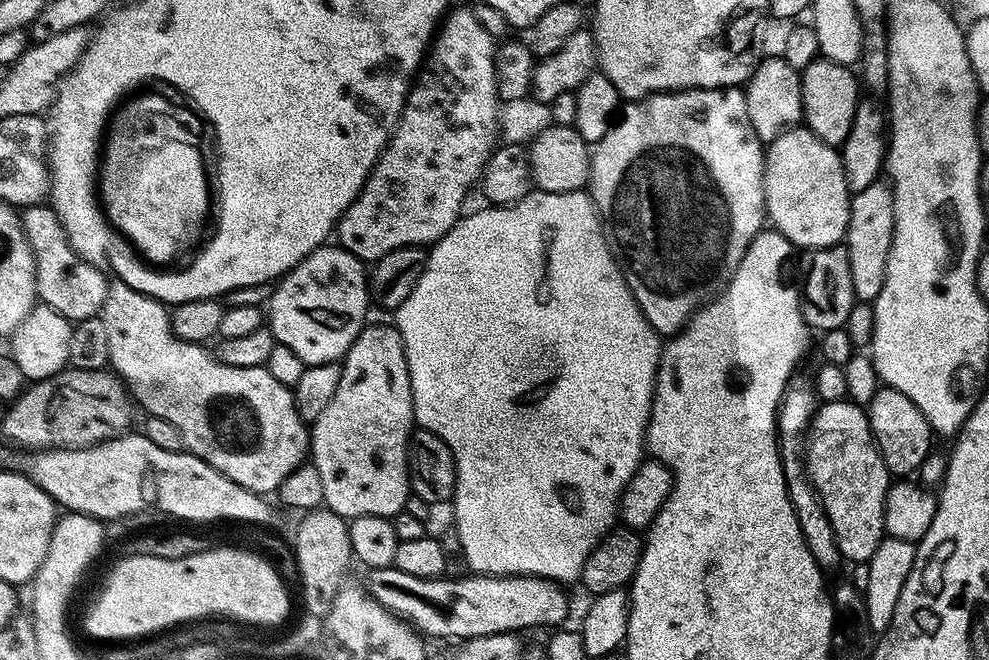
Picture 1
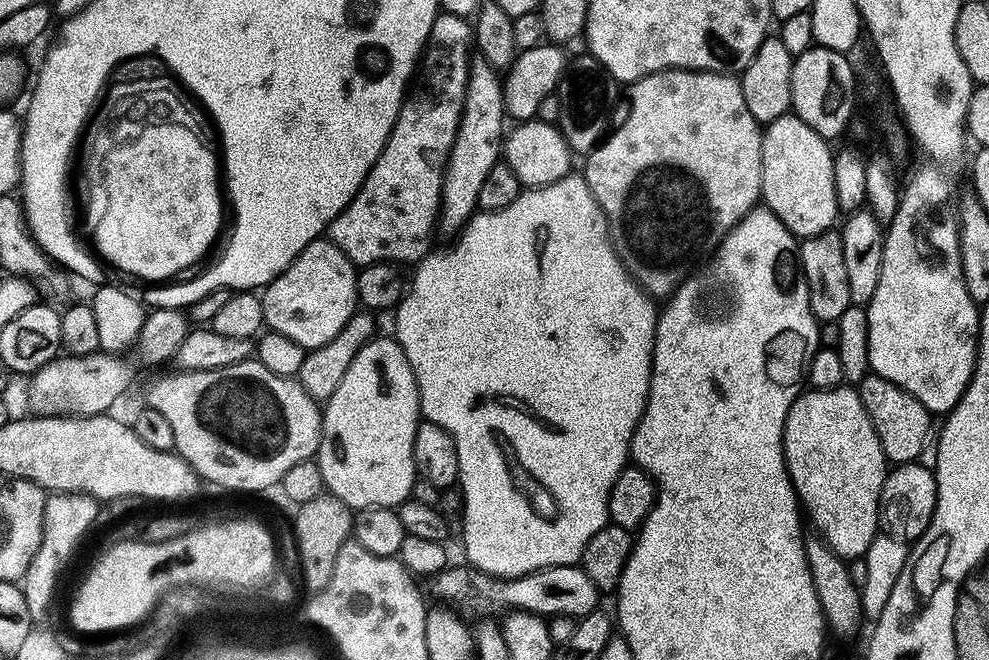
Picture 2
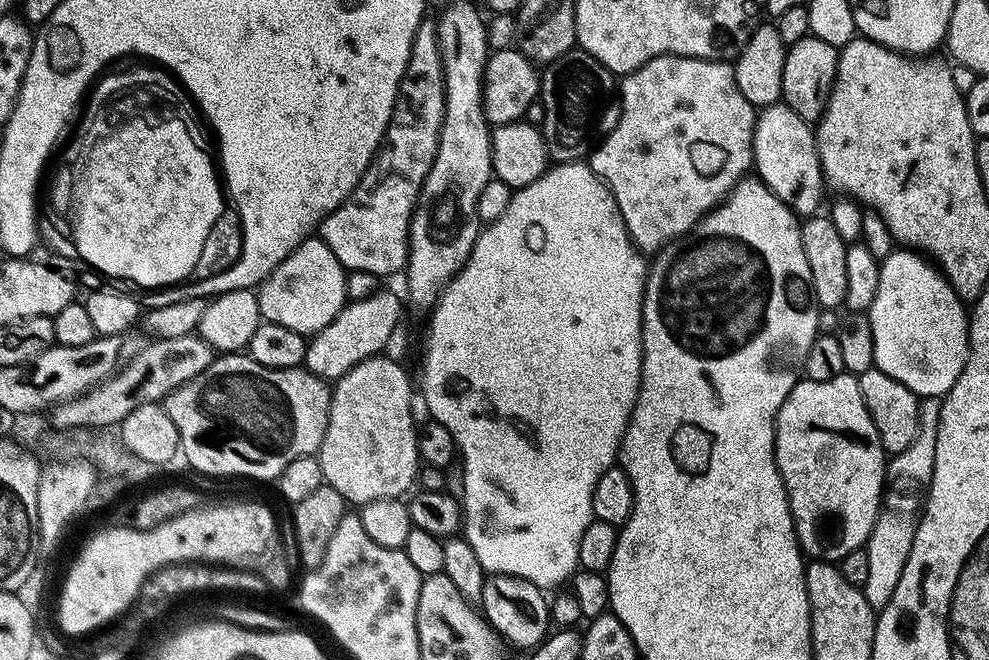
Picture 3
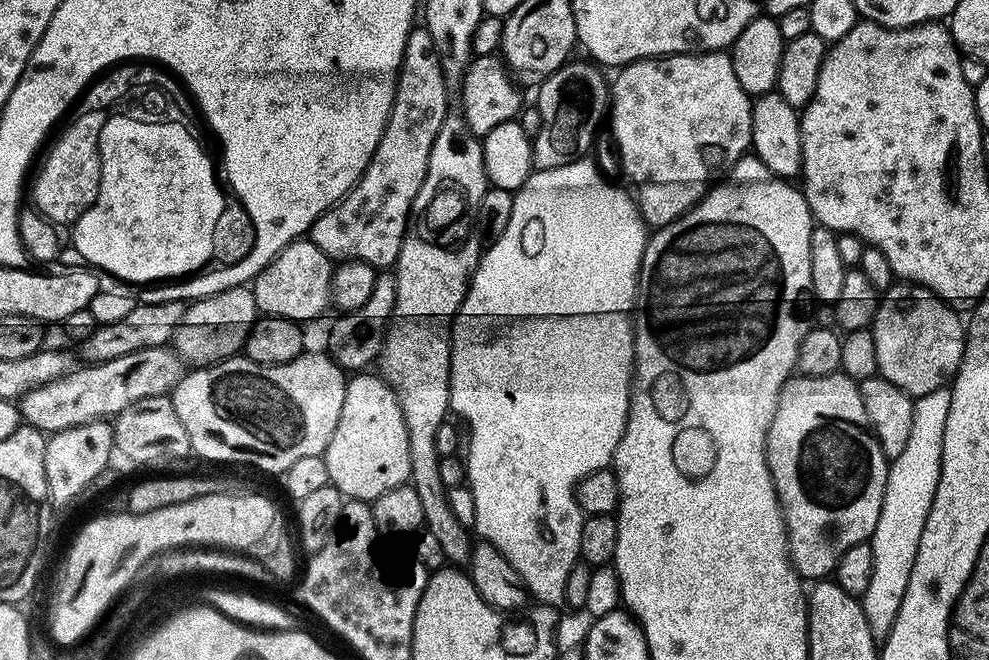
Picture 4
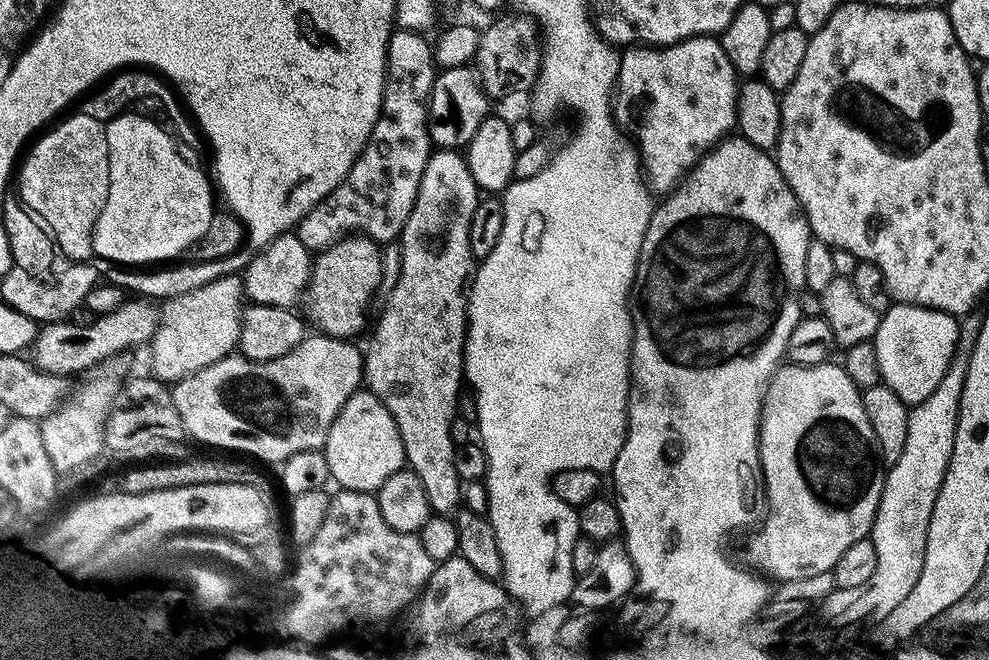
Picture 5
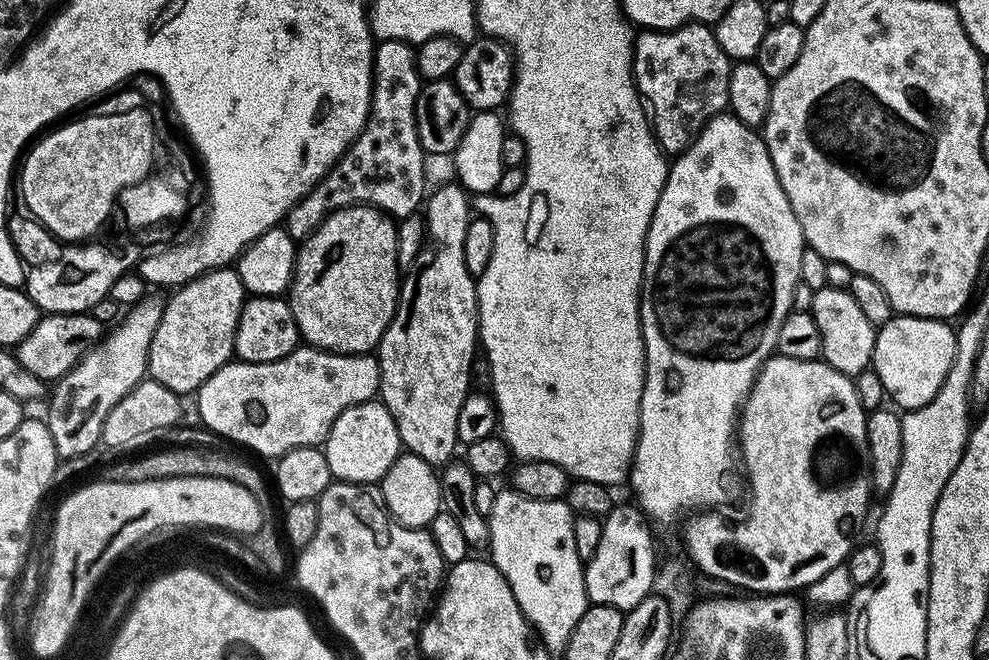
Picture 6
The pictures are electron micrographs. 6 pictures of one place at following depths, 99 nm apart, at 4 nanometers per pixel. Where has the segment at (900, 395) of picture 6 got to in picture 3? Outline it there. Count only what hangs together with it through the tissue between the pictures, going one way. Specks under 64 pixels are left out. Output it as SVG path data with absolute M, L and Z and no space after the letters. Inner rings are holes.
M893 250L879 265L880 277L874 306L867 310L866 315L876 329L876 363L890 378L898 378L902 386L906 386L917 398L942 398L958 382L958 374L962 374L964 363L968 361L968 321L969 313L966 311L965 301L952 288L952 283L944 277L944 273L936 267L931 259L925 258L915 250Z

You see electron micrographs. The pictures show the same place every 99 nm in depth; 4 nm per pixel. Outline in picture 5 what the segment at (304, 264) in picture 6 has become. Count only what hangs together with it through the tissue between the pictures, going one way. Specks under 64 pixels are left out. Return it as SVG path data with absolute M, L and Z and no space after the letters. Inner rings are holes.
M347 236L315 257L306 293L312 299L312 316L321 333L351 341L368 324L368 307L381 291L382 248L368 236Z

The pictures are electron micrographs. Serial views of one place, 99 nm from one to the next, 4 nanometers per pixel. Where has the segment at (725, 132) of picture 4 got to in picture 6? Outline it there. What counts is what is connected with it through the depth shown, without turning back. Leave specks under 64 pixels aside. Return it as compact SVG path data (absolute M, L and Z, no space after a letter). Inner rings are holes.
M690 23L683 24L680 28L671 28L665 32L654 32L644 30L635 37L632 46L632 77L636 80L636 90L640 93L643 103L650 109L650 123L652 132L656 136L656 141L660 144L660 149L666 154L679 154L696 139L697 134L704 129L706 122L710 122L710 118L719 116L721 112L728 108L728 91L730 90L730 74L732 73L733 61L728 59L726 53L722 50L722 46L718 46L718 38L715 31L707 24Z

